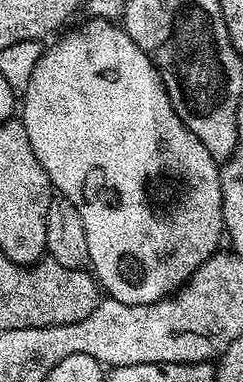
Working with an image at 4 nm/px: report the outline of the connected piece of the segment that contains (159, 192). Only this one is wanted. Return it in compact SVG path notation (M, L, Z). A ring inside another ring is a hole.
M88 19L85 22L81 29L76 29L73 33L65 32L63 34L65 37L57 45L49 44L44 50L42 59L38 59L38 67L34 67L34 75L30 75L30 87L26 87L22 95L24 130L26 135L30 135L30 147L34 147L34 155L38 163L42 163L46 175L52 180L53 190L59 196L70 199L70 203L78 207L78 215L82 215L82 227L86 231L88 265L101 290L118 303L149 305L177 293L181 287L187 285L194 271L198 271L198 267L202 267L202 263L206 263L206 259L213 257L221 248L220 237L222 241L226 233L222 215L221 166L212 158L210 151L202 147L200 140L184 126L170 103L156 65L142 51L142 47L138 47L138 43L130 39L128 32L119 24L103 19ZM127 257L137 261L144 268L137 285L130 278L124 277L123 271L120 270L120 261L126 260Z

